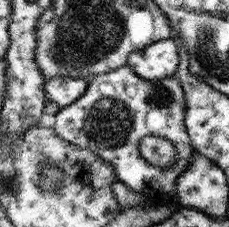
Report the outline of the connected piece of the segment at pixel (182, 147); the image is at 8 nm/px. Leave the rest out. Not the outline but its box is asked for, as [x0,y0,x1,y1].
[55,65,194,210]

